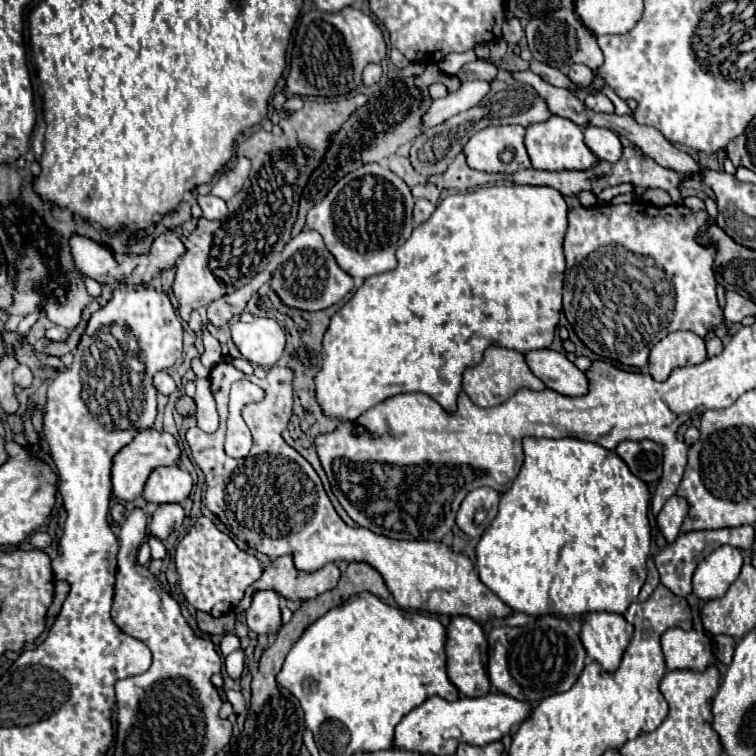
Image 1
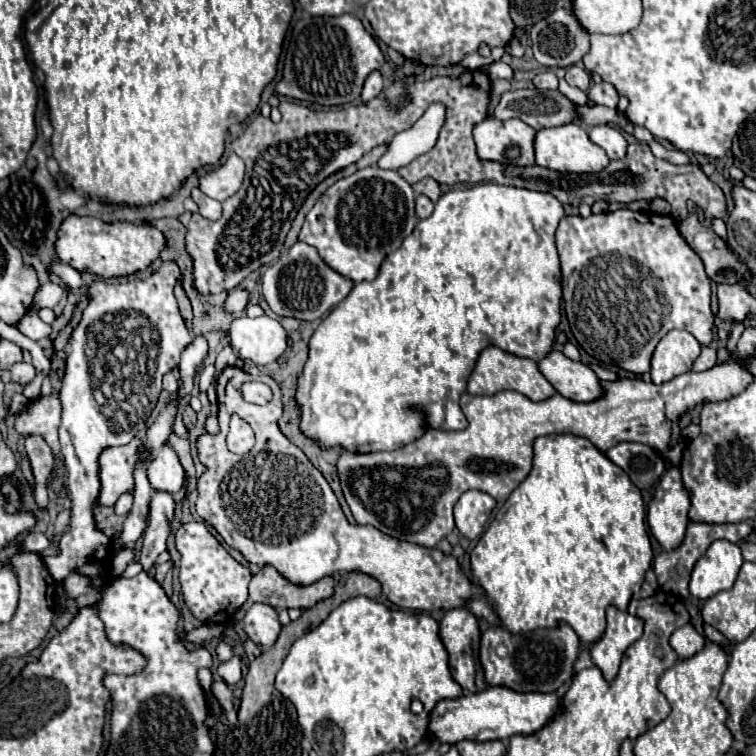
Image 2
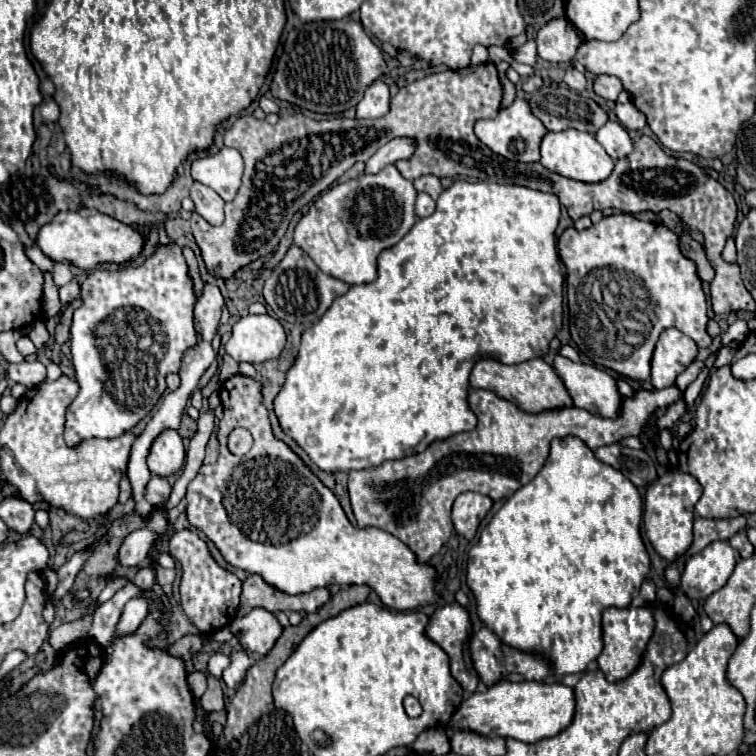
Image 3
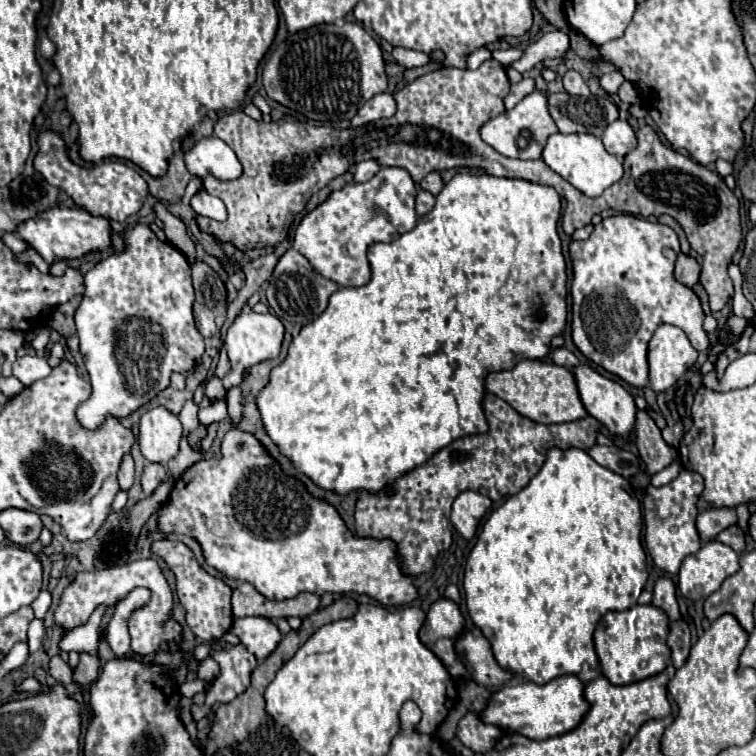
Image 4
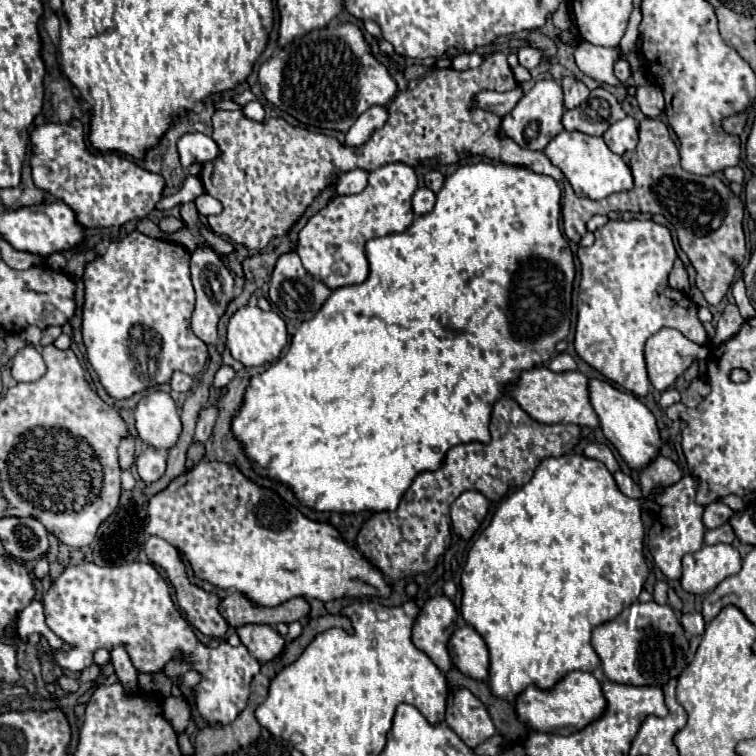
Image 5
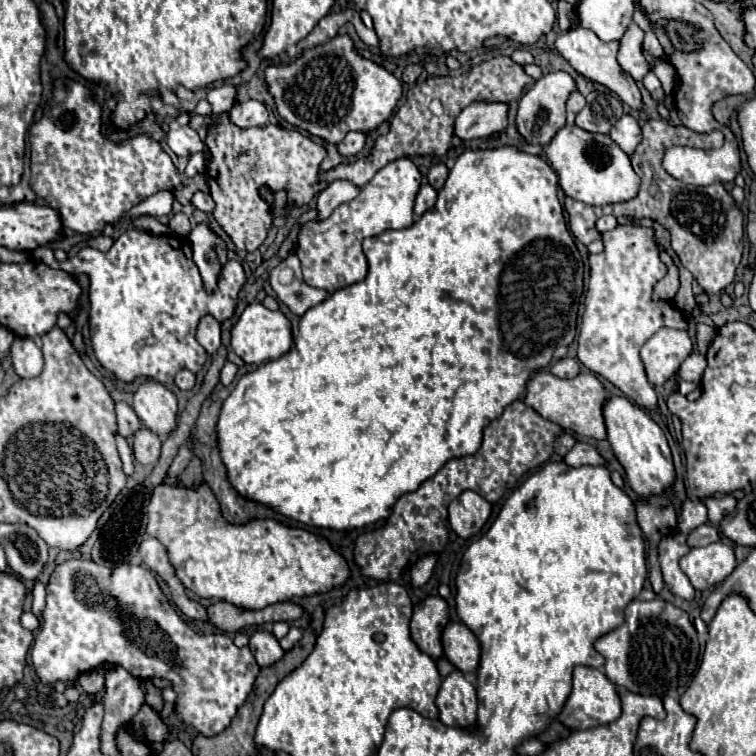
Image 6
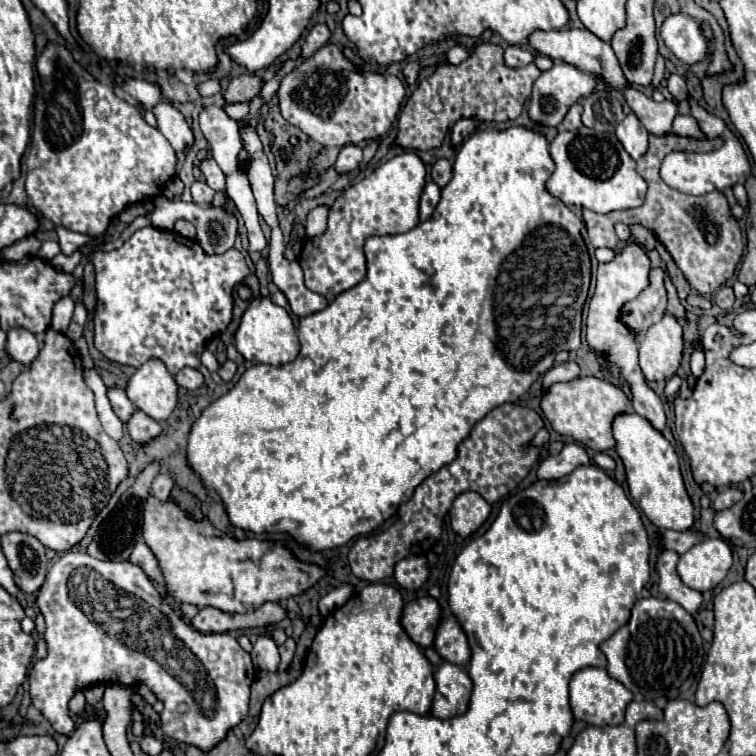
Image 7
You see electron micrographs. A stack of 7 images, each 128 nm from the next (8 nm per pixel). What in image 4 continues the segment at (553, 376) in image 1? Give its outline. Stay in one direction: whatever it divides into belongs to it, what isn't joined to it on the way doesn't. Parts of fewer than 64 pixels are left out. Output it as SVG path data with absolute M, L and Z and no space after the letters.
M578 366L574 370L578 388L580 388L580 398L588 410L590 416L594 416L602 426L606 426L614 436L620 438L630 438L634 434L634 424L636 424L636 404L630 392L626 392L618 382L608 380L604 376L600 376L598 372L594 372L590 366Z

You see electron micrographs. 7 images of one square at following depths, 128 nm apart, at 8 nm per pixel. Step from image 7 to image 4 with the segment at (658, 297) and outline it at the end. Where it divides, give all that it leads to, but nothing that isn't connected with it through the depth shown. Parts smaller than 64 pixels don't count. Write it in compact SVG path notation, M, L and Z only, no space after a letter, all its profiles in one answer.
M678 254L676 258L676 270L674 276L678 282L682 282L684 286L692 288L698 282L698 274L700 274L700 264L686 254Z

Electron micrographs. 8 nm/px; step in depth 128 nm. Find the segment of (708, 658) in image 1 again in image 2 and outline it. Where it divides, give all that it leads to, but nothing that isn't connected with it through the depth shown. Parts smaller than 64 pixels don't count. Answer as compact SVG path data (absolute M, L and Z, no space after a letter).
M686 624L686 626L678 628L678 630L672 634L670 644L672 644L672 648L678 652L680 660L684 660L684 658L690 658L690 656L694 656L696 652L700 652L700 650L704 648L706 640L704 640L702 634L698 634L698 632L694 630L692 624Z

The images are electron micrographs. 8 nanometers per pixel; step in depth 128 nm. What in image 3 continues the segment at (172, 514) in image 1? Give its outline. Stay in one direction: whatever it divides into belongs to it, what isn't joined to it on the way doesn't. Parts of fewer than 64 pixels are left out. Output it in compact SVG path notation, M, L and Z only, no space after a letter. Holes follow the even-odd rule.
M152 476L150 482L146 484L146 500L152 504L152 506L158 506L162 504L164 500L168 500L170 496L170 484L168 484L168 478L164 476ZM140 568L136 578L134 578L134 584L140 588L140 590L148 590L152 592L154 590L154 572L150 568Z

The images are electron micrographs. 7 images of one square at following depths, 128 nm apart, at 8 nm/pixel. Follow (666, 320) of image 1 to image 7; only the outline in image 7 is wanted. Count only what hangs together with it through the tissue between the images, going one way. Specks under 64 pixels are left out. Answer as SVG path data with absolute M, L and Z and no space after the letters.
M628 242L624 246L624 250L612 262L598 266L596 290L594 290L594 296L592 296L590 306L588 306L586 338L588 338L590 348L596 354L606 354L608 364L612 364L614 368L620 368L622 376L626 378L626 382L632 388L632 408L634 408L634 412L640 414L642 418L646 418L658 432L662 432L664 426L666 426L666 416L662 412L662 402L656 396L656 392L646 386L644 374L638 366L638 344L636 344L634 334L630 332L630 328L626 324L620 322L620 308L628 300L634 300L648 286L648 272L650 272L648 254L642 246L638 246L634 242Z

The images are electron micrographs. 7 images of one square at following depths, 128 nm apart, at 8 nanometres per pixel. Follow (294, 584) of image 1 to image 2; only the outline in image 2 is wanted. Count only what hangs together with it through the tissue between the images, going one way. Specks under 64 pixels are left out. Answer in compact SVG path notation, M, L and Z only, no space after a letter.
M266 566L258 574L252 576L250 582L250 596L234 614L234 620L240 622L248 608L256 602L268 604L272 608L312 608L320 600L326 600L334 592L334 580L330 576L310 584L310 586L294 586L286 578L278 574L278 570Z

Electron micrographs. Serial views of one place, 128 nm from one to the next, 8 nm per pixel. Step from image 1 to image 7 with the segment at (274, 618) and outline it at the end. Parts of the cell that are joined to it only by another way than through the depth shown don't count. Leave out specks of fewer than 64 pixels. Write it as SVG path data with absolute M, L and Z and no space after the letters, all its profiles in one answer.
M260 636L250 655L255 668L268 672L278 670L278 646L270 636Z

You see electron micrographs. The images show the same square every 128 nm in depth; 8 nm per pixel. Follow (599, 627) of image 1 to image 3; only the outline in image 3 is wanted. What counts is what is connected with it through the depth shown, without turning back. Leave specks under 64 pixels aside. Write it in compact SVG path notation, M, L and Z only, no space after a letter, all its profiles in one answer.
M627 607L604 610L602 614L604 648L602 648L602 654L598 656L598 664L608 682L620 682L640 666L640 656L644 656L644 648L648 646L654 628L653 613L649 608Z

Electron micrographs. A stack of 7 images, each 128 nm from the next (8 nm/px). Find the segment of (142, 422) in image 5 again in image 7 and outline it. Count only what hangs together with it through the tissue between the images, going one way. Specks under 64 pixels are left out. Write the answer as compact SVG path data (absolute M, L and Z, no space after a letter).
M158 358L148 360L130 376L126 386L128 398L136 408L158 422L164 422L176 408L178 384Z

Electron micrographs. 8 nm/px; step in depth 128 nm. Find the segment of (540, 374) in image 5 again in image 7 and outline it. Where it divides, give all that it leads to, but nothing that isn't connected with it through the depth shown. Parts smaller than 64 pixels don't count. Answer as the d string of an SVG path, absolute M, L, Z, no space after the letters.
M576 378L570 382L554 384L542 396L540 408L558 434L570 436L594 452L604 452L616 446L616 440L612 436L612 422L616 416L628 412L628 404L628 396L614 384L598 378Z

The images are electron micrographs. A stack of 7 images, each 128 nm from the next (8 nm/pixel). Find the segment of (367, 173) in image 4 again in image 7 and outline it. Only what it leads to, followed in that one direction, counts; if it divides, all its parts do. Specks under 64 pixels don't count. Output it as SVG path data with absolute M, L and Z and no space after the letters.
M318 206L314 208L308 218L306 218L306 236L318 236L324 232L326 228L326 218L328 218L328 208L326 206Z

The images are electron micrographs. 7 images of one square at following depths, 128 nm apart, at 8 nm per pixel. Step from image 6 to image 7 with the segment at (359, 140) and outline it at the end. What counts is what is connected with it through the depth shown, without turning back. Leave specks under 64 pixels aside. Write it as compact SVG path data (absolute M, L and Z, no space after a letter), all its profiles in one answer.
M348 144L348 146L344 146L344 148L340 150L340 156L338 156L338 160L336 160L334 170L336 170L340 176L344 176L344 174L354 172L354 170L360 166L360 162L362 162L362 150L360 150L358 146L354 146L354 144Z

